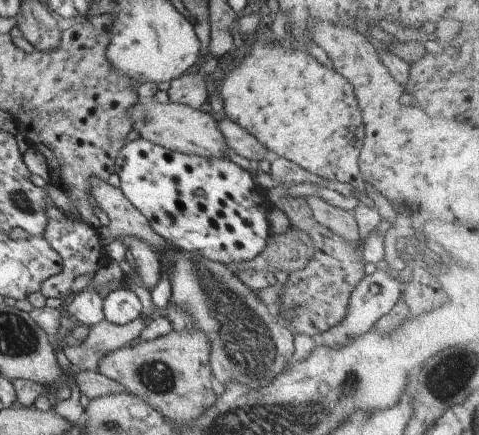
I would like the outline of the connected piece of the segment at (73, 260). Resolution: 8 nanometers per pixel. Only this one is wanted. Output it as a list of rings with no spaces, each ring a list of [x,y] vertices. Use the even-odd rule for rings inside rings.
[[[66,216],[66,219],[58,221],[58,219],[48,218],[45,238],[50,243],[50,247],[60,253],[63,259],[61,272],[58,275],[49,277],[39,289],[46,298],[63,299],[65,304],[72,297],[70,296],[70,289],[72,289],[72,283],[78,277],[88,275],[93,280],[98,269],[111,261],[99,233],[83,219],[71,219]]]

